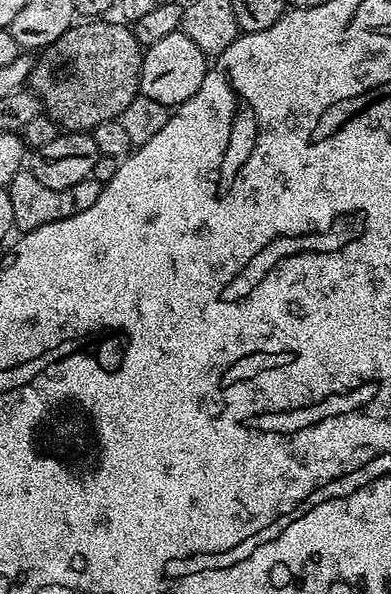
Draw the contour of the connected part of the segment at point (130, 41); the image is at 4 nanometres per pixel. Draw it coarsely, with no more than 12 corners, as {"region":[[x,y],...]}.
{"region":[[75,24],[29,87],[61,129],[93,131],[139,95],[129,25]]}

